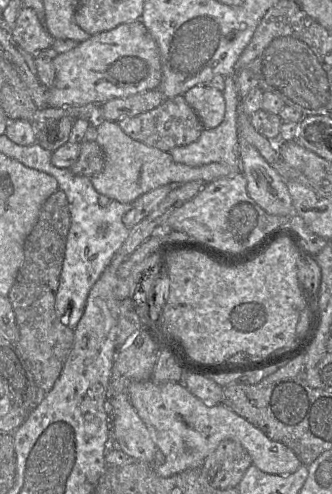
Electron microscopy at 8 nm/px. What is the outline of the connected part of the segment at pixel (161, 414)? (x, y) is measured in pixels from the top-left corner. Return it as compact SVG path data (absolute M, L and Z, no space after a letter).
M152 379L133 381L128 384L127 394L137 414L149 430L158 452L151 464L157 466L161 477L171 477L185 470L201 468L206 458L217 448L220 442L230 439L239 442L252 459L252 465L261 471L273 475L290 475L302 465L298 456L286 445L274 441L245 418L236 414L223 404L206 404L194 396L183 383L156 383Z

